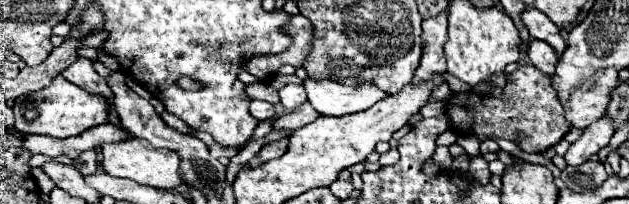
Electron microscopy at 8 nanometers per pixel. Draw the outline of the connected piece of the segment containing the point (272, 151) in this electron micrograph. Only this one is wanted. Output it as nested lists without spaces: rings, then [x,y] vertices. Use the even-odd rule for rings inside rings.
[[[288,138],[284,140],[278,140],[278,142],[270,142],[266,146],[262,146],[262,150],[248,162],[250,168],[258,168],[260,164],[268,162],[268,160],[274,160],[274,158],[280,158],[288,148]]]

